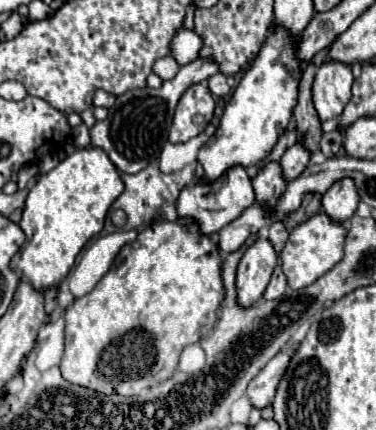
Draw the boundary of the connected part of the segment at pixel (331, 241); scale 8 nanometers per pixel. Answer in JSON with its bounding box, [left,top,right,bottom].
[281,210,347,290]

